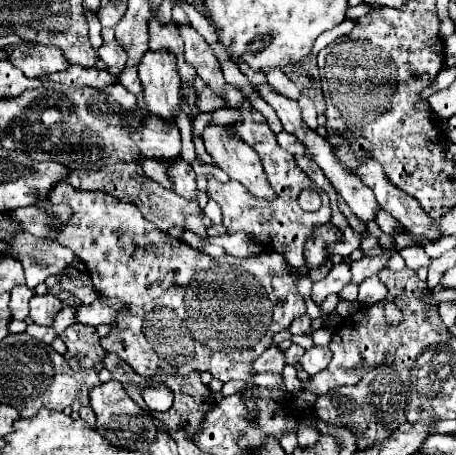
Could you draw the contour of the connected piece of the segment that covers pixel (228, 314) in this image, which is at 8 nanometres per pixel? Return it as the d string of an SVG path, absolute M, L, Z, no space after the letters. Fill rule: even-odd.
M58 183L52 189L50 203L66 203L72 207L74 217L68 229L58 235L58 243L76 251L78 257L88 267L94 289L104 297L120 297L132 305L132 313L128 317L120 317L120 325L112 329L102 341L102 349L108 353L120 355L136 373L144 377L154 375L188 375L190 371L208 371L212 377L228 383L232 379L246 381L246 387L238 391L244 399L244 405L250 413L258 413L258 403L254 395L254 383L250 381L256 371L252 363L272 345L272 337L288 329L290 323L306 313L304 297L298 293L298 279L308 275L296 269L288 269L286 259L268 251L256 257L238 259L230 255L222 255L214 259L198 249L188 247L180 239L174 239L150 221L146 221L132 203L122 203L112 195L104 195L102 191L78 191L68 183Z

